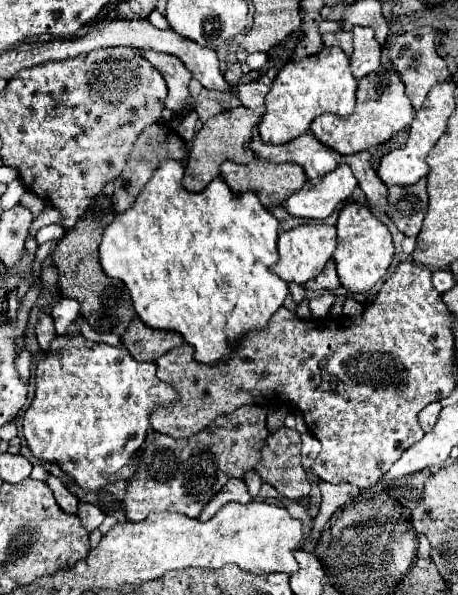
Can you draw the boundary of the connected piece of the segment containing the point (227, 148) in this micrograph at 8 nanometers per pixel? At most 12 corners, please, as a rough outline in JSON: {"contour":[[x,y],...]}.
{"contour":[[247,107],[205,121],[191,143],[183,187],[203,191],[223,161],[251,163]]}

